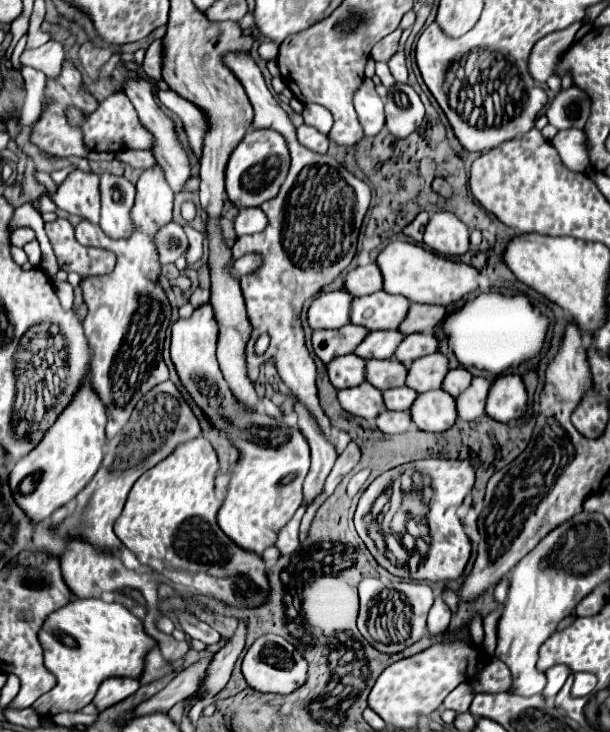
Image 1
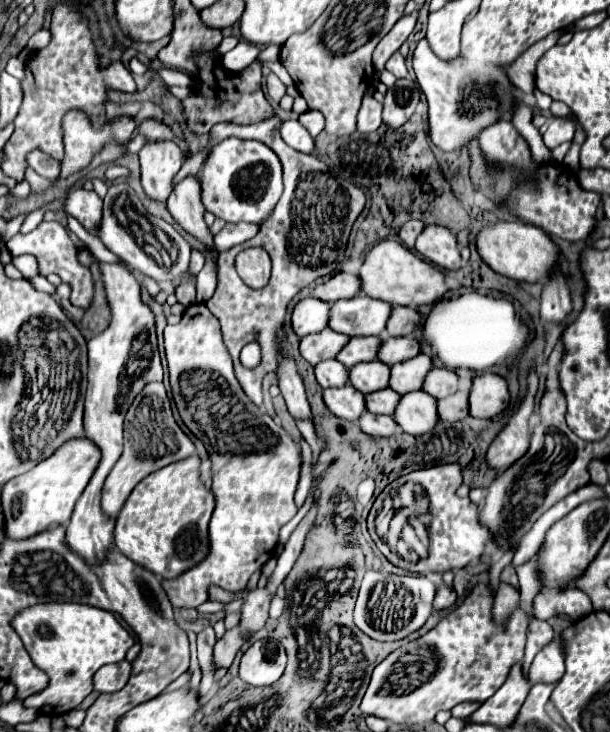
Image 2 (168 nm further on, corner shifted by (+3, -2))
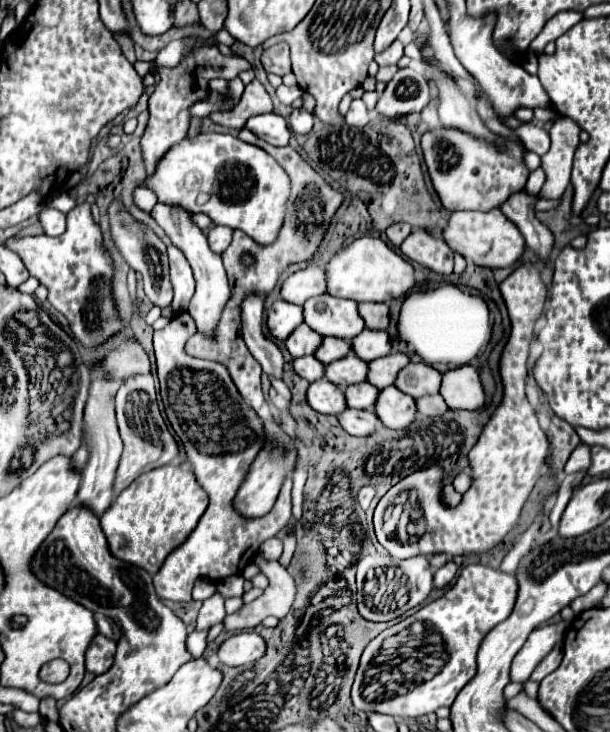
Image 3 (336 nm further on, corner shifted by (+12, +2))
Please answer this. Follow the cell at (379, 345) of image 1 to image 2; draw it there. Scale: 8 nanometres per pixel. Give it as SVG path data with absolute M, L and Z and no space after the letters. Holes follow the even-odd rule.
M367 336L367 338L351 338L349 344L345 344L345 348L341 348L341 352L337 354L337 360L345 366L351 368L359 362L369 362L375 360L377 356L377 348L379 348L379 338L375 336Z

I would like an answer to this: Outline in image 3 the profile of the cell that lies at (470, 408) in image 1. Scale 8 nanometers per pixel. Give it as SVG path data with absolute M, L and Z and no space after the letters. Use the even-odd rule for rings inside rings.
M434 394L434 396L418 398L416 408L424 416L440 416L440 414L444 414L448 410L448 404L444 402L444 398L440 394Z

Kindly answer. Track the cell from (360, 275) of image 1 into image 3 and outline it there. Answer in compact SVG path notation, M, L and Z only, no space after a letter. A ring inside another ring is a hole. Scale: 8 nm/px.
M308 266L294 272L280 290L282 300L292 304L304 304L304 300L320 294L326 294L326 276L324 270L318 266Z

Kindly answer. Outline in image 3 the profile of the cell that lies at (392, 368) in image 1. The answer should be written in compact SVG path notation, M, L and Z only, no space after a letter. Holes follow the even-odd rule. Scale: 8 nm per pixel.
M354 352L342 360L336 360L326 366L326 378L336 386L350 386L358 382L366 382L368 378L368 362L360 360Z

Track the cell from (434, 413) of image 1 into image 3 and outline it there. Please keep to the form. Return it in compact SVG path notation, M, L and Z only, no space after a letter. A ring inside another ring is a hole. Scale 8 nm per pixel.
M388 386L380 392L376 402L376 416L384 426L402 430L416 420L416 400L394 386Z

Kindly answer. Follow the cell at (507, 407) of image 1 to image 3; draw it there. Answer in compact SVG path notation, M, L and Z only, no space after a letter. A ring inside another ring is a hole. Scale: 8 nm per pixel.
M460 366L448 370L442 378L440 394L454 410L478 410L484 406L484 386L474 366Z

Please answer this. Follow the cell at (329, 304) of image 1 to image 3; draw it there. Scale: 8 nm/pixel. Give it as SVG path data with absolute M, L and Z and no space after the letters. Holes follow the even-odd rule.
M276 300L268 310L268 328L274 338L286 340L304 322L304 310L298 304Z

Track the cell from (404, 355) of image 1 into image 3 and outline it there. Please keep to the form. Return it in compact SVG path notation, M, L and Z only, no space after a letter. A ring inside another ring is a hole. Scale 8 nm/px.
M364 328L356 338L352 338L352 348L362 360L372 362L376 358L388 356L392 352L392 342L388 332Z

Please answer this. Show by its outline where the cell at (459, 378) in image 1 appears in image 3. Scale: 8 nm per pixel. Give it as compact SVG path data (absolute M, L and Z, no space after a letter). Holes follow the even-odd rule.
M410 362L398 374L396 388L400 388L402 392L406 392L412 398L420 398L420 396L428 396L428 394L438 394L440 380L442 380L442 374L436 368L432 368L430 364Z

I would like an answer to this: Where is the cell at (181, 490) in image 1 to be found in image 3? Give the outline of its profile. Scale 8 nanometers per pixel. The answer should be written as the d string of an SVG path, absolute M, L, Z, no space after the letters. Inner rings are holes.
M168 464L138 476L122 490L104 516L100 516L100 524L116 558L156 574L168 554L186 542L206 506L208 494L196 482L194 472L178 464Z

